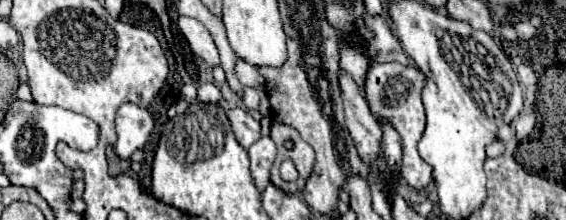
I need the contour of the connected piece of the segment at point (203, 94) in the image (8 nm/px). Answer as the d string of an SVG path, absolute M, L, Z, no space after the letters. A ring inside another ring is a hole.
M203 83L197 91L197 99L203 103L217 103L221 101L221 91L215 87L215 83Z

